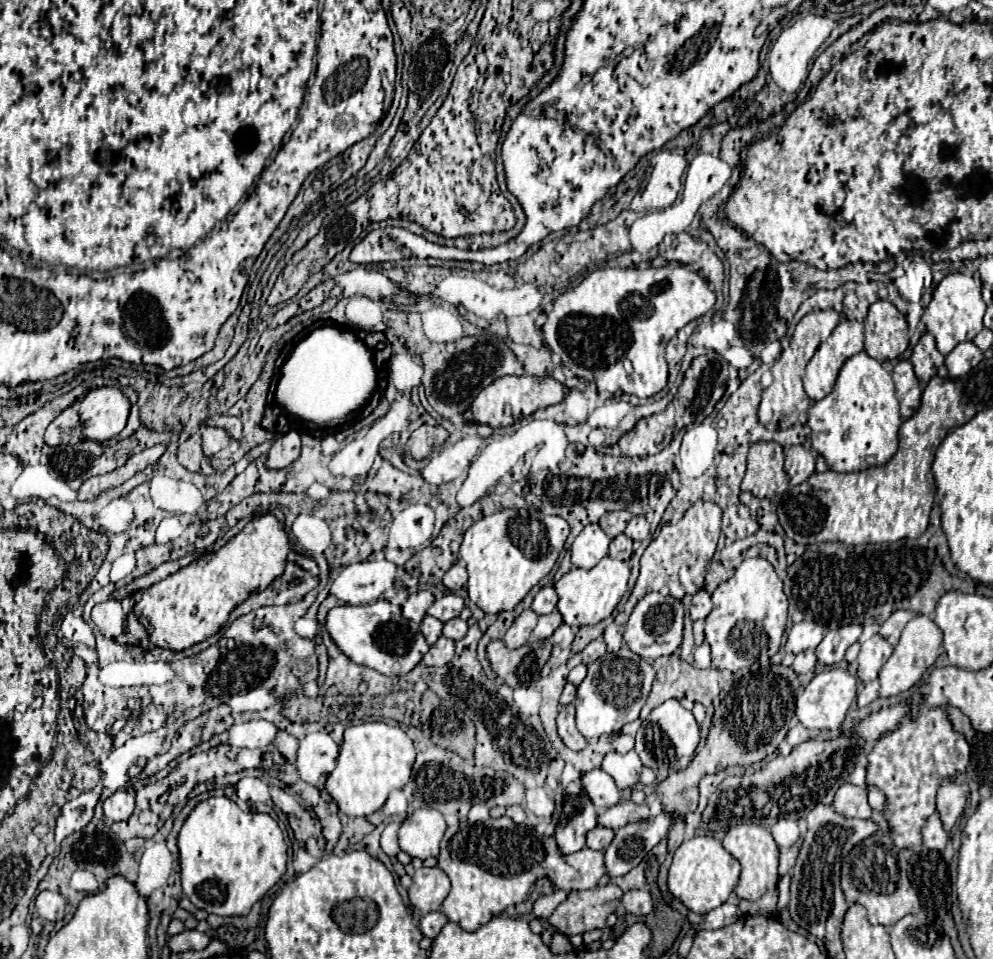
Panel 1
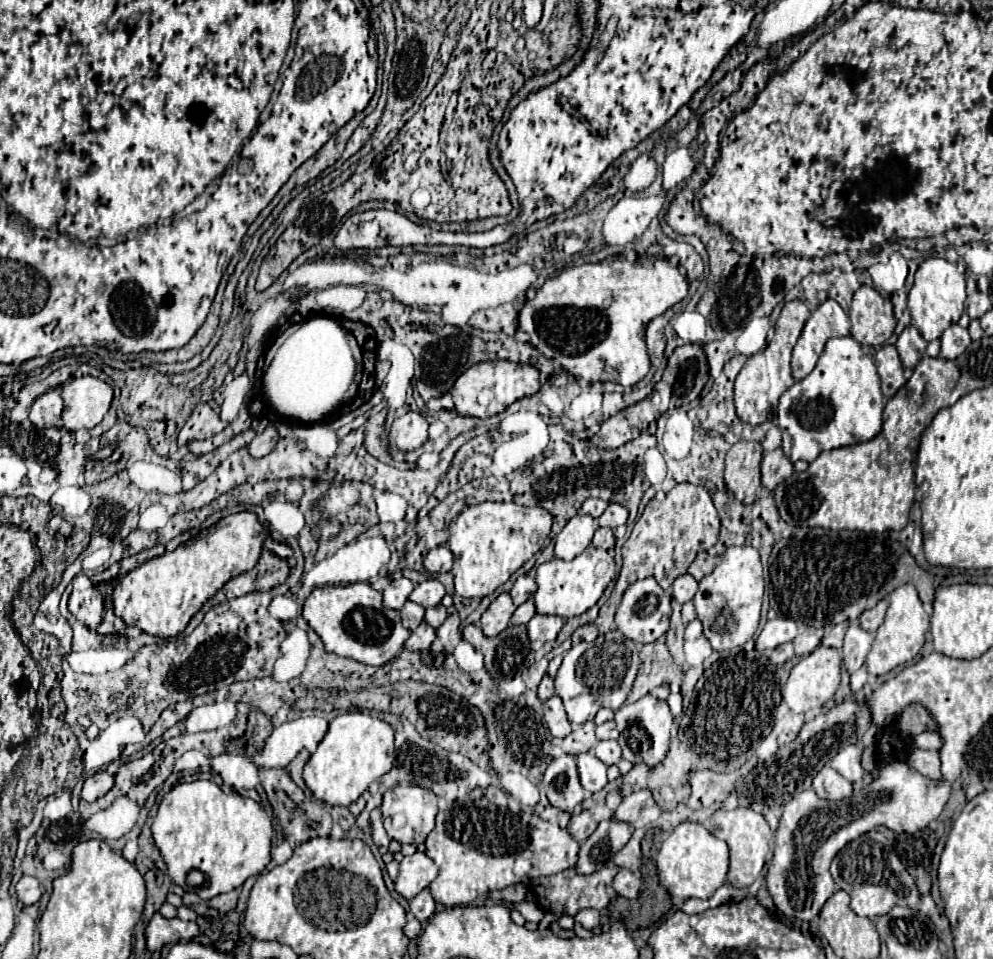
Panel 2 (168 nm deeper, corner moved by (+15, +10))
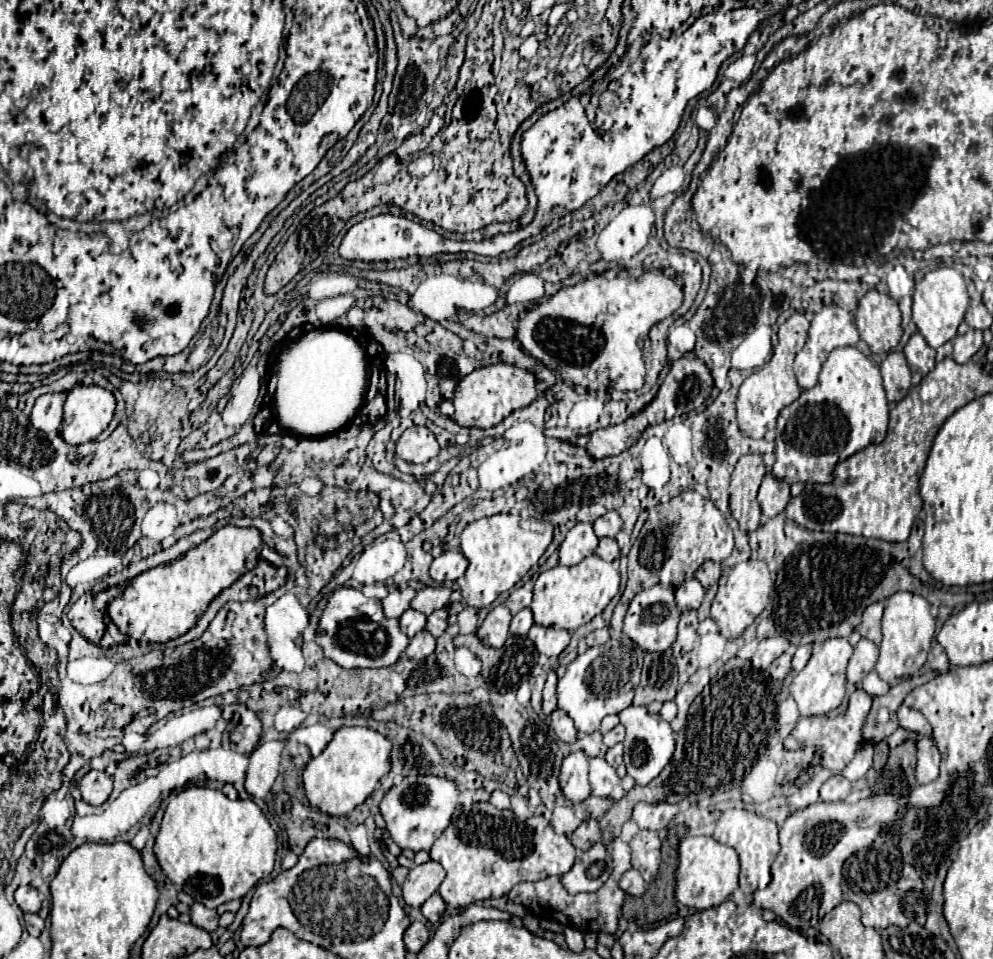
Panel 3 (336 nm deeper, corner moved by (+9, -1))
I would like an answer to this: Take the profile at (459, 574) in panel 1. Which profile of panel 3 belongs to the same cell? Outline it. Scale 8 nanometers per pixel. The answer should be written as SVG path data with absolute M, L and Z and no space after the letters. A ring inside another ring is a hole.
M449 550L449 552L443 552L441 556L437 556L433 562L431 562L431 578L437 580L437 582L445 582L445 580L457 580L465 574L467 570L467 558L463 556L461 550Z

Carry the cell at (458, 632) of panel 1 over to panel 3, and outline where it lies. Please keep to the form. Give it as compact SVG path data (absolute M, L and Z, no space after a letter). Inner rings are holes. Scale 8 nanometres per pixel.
M435 610L431 616L427 616L425 630L429 630L435 638L439 638L447 628L447 610Z

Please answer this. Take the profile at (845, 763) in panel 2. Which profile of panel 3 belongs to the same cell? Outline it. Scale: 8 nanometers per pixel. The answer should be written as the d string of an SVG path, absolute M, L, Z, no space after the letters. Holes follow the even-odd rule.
M857 688L847 702L847 710L835 718L829 716L809 716L809 718L801 718L797 722L797 726L787 734L787 738L783 740L785 750L799 750L803 746L813 748L817 754L821 754L821 764L829 770L833 770L833 774L839 774L845 764L855 756L857 748L863 744L863 734L861 728L865 726L867 714L871 710L873 704L873 696L867 694L863 688Z

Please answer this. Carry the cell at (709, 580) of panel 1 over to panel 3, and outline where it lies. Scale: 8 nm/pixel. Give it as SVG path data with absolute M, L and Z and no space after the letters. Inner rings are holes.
M706 561L697 570L695 577L699 578L703 582L705 588L709 588L713 584L717 583L722 574L722 568L720 564L713 561Z

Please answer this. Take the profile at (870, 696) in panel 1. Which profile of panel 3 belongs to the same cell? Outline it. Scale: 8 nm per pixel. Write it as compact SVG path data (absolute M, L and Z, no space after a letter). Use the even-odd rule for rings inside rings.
M871 670L871 672L865 676L865 680L861 682L861 688L867 690L869 694L873 694L873 696L881 696L881 694L887 694L891 686L889 686L885 680L881 680L875 670Z

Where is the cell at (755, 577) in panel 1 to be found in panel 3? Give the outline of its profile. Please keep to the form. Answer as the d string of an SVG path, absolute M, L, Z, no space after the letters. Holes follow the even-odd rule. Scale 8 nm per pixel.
M747 560L731 568L729 574L723 574L719 580L719 590L711 606L711 618L717 620L719 632L725 638L737 638L743 630L753 624L753 620L763 612L773 590L773 578L763 560Z

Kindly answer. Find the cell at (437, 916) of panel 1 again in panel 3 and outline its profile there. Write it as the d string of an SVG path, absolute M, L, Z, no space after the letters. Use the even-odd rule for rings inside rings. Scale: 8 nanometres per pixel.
M435 892L433 896L429 896L429 898L425 900L425 904L421 906L421 912L423 912L423 916L425 916L431 924L439 924L445 908L447 908L447 906L445 906L443 898L439 896L439 892Z

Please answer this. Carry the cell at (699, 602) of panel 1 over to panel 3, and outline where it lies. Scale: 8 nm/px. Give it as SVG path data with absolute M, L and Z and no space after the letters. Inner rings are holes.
M691 578L691 580L685 580L677 592L675 592L675 598L677 598L677 606L681 612L687 612L687 610L697 610L703 602L703 594L705 594L705 588L701 586L701 582L697 578Z

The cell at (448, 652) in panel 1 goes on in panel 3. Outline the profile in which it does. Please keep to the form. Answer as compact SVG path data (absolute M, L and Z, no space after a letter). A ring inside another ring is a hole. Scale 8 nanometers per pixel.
M423 630L423 632L419 632L419 634L415 634L411 638L411 642L409 642L407 650L405 650L405 656L413 658L413 660L423 660L433 650L435 650L435 638L427 630Z

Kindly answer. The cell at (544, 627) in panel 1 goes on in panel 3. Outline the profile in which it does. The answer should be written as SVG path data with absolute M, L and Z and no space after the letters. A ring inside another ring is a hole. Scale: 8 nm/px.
M523 608L521 612L517 612L511 620L511 626L509 626L509 632L511 634L517 634L517 636L525 636L533 626L533 612L529 608Z

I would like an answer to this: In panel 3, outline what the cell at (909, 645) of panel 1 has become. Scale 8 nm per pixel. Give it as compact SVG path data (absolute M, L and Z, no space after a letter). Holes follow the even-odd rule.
M895 592L887 600L881 628L883 628L883 642L879 646L881 654L879 662L875 664L879 676L891 682L895 678L907 678L921 670L935 634L935 618L931 616L931 604L923 596L911 592Z

